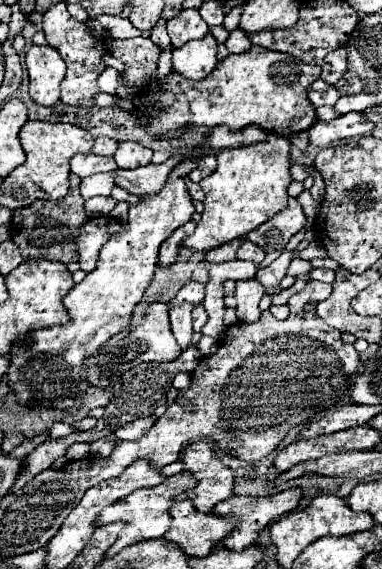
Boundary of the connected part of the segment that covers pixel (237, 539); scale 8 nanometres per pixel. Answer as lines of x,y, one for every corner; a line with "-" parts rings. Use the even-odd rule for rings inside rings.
293,487
293,489
287,489
287,491
281,491
281,493
275,493
275,495
269,495
269,497
251,497
251,495
231,495
229,499
217,503
217,507
213,509
213,513
217,515
235,515
239,519
239,525
235,527
233,535
229,535
221,545
223,547
233,547
233,551
243,551
247,547
251,547
255,543
255,539
259,537
259,533
277,517
285,515
285,513
291,513
297,509
301,501
301,489

